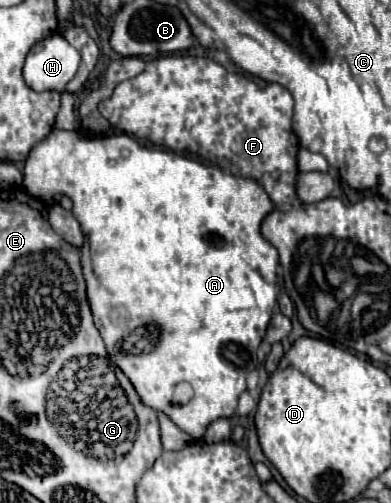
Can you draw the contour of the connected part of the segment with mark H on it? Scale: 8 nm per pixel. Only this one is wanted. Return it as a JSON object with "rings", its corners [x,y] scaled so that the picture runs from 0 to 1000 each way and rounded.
{"rings":[[[153,68],[92,83],[61,123],[61,163],[87,183],[159,183],[189,155],[205,127],[205,107]]]}

